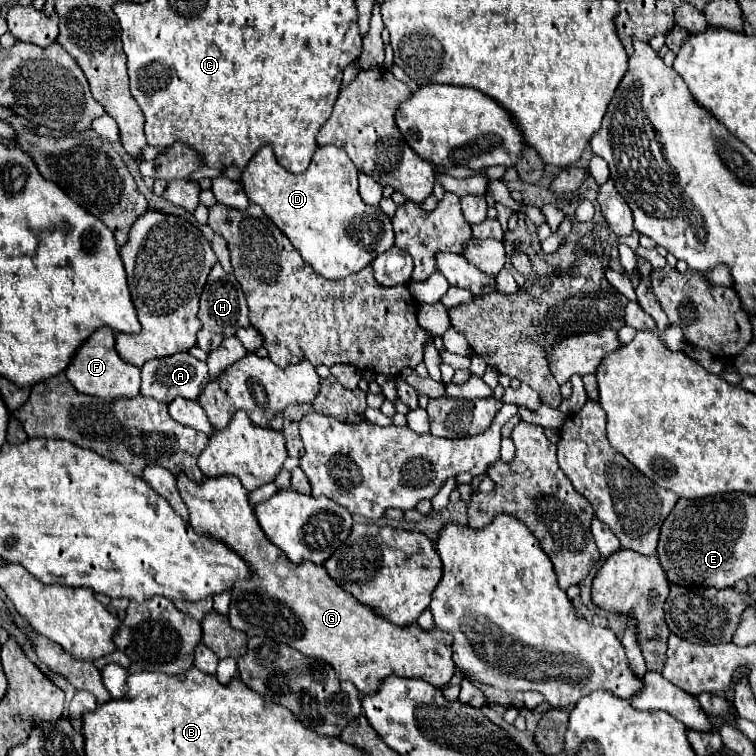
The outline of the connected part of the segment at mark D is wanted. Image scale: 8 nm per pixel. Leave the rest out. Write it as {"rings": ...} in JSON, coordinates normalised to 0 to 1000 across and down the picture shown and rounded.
{"rings":[[[349,192],[323,221],[317,245],[328,266],[344,271],[347,279],[357,287],[357,292],[386,319],[389,329],[405,343],[405,348],[410,348],[431,369],[455,369],[476,358],[479,353],[489,351],[497,337],[521,327],[521,306],[516,290],[505,284],[503,274],[489,274],[476,263],[474,226],[463,213],[463,208],[442,192],[421,194],[410,221],[405,224],[405,229],[397,231],[381,229],[373,218],[368,218],[362,200]]]}

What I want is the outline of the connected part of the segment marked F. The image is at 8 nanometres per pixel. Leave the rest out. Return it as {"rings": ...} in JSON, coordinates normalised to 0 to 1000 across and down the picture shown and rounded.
{"rings":[[[143,433],[130,435],[98,470],[98,478],[85,491],[103,520],[124,522],[140,530],[159,525],[180,525],[185,520],[185,488],[161,478],[151,462],[151,438]]]}

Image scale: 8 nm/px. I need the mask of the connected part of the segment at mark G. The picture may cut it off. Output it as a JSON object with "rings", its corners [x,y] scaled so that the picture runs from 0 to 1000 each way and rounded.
{"rings":[[[235,628],[233,636],[235,636],[238,655],[249,668],[251,694],[259,702],[267,702],[267,708],[283,708],[283,713],[294,713],[296,718],[302,718],[302,724],[307,729],[315,729],[315,734],[320,734],[320,739],[325,739],[325,745],[331,745],[331,753],[336,755],[336,761],[325,766],[325,771],[310,771],[307,798],[302,808],[302,819],[307,829],[323,835],[331,843],[336,840],[357,843],[362,848],[389,856],[392,861],[407,869],[421,869],[431,874],[434,880],[439,880],[447,898],[466,901],[476,914],[476,919],[495,917],[503,901],[511,898],[513,893],[563,898],[574,909],[593,906],[593,901],[601,893],[601,874],[598,874],[598,843],[590,835],[585,832],[558,835],[550,824],[540,829],[519,827],[516,821],[495,813],[495,808],[489,808],[484,800],[471,795],[452,776],[447,776],[444,769],[437,766],[437,761],[429,755],[426,747],[421,750],[415,745],[399,745],[399,747],[384,745],[378,734],[352,713],[347,700],[341,700],[341,689],[328,663],[328,652],[323,649],[315,631],[299,628],[286,634],[270,634],[267,642],[259,642],[246,628]]]}

